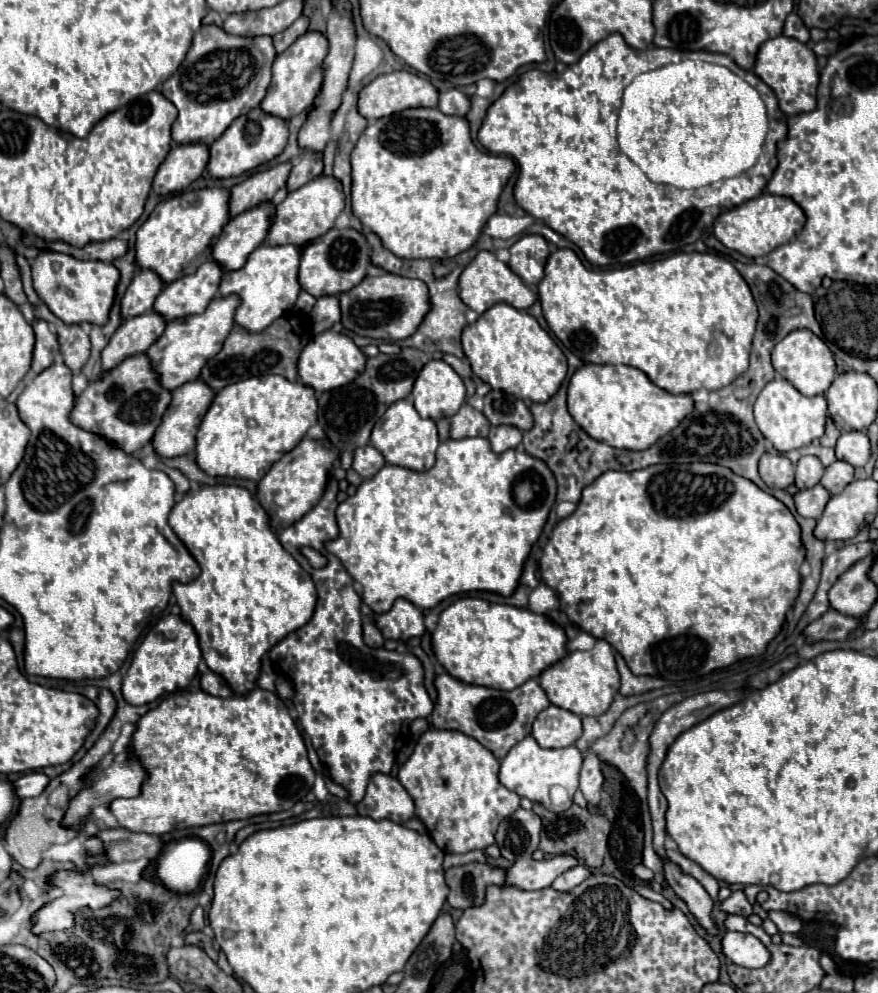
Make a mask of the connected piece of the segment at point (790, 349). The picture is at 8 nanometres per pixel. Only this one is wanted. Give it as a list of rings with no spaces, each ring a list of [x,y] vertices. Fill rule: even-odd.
[[[793,330],[791,334],[787,334],[773,348],[771,360],[773,360],[775,372],[779,376],[783,376],[785,380],[789,380],[805,396],[823,394],[831,386],[831,382],[835,378],[835,360],[833,360],[833,354],[827,348],[827,344],[821,338],[817,338],[811,330]]]

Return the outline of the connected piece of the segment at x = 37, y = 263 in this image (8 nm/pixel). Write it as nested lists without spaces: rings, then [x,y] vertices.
[[[39,252],[39,256],[31,262],[31,278],[39,298],[65,324],[91,322],[91,324],[103,326],[103,322],[107,322],[107,314],[115,298],[119,270],[107,262],[77,260],[57,252]]]

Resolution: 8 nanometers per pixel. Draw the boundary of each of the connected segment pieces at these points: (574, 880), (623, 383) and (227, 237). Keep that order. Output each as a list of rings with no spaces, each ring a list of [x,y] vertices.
[[[577,864],[577,866],[569,868],[567,872],[563,872],[561,876],[557,876],[555,882],[551,884],[551,888],[557,890],[557,892],[569,892],[569,890],[573,890],[579,882],[583,882],[583,878],[587,878],[589,874],[591,874],[591,872],[589,872],[583,864]]]
[[[583,364],[569,380],[567,408],[593,440],[613,448],[647,450],[693,410],[693,400],[687,394],[673,396],[657,388],[645,372],[631,366]]]
[[[265,202],[263,206],[255,206],[235,218],[231,218],[223,234],[213,246],[213,260],[225,270],[239,270],[245,266],[247,256],[265,242],[269,224],[273,216],[273,206]]]

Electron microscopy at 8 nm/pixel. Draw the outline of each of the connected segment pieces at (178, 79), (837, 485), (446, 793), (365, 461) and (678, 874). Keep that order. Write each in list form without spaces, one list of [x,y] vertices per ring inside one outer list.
[[[201,26],[193,36],[193,44],[177,68],[177,72],[163,82],[163,96],[179,110],[173,122],[175,144],[205,144],[215,142],[227,126],[241,114],[257,108],[271,82],[271,64],[275,60],[271,38],[241,38],[223,32],[219,26]]]
[[[835,460],[831,466],[825,468],[825,474],[821,478],[821,486],[829,494],[841,494],[847,484],[853,482],[853,466],[841,460]]]
[[[429,728],[401,766],[399,780],[413,798],[415,816],[427,826],[433,842],[443,852],[469,852],[491,846],[499,822],[519,808],[519,796],[499,784],[497,772],[499,760],[475,738]]]
[[[371,444],[367,446],[361,446],[359,450],[355,450],[355,456],[353,456],[353,470],[361,476],[361,478],[371,478],[375,476],[381,466],[385,464],[385,458],[379,450],[375,450]]]
[[[667,864],[665,866],[665,878],[673,886],[673,890],[677,892],[677,896],[687,904],[689,912],[697,918],[697,922],[709,934],[717,936],[719,934],[719,928],[717,928],[717,922],[711,916],[711,912],[713,912],[713,900],[703,890],[703,886],[695,878],[685,876],[675,864]]]

